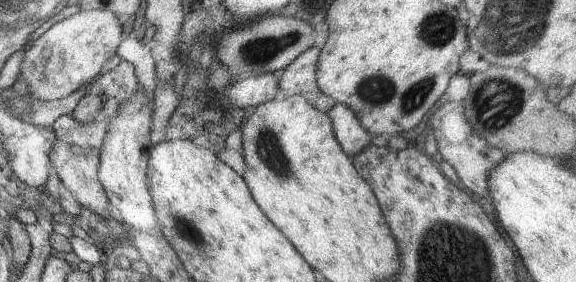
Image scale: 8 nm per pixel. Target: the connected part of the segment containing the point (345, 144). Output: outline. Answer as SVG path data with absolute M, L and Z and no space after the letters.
M337 103L327 114L332 120L336 139L347 156L352 157L371 143L372 135L363 128L351 107Z

